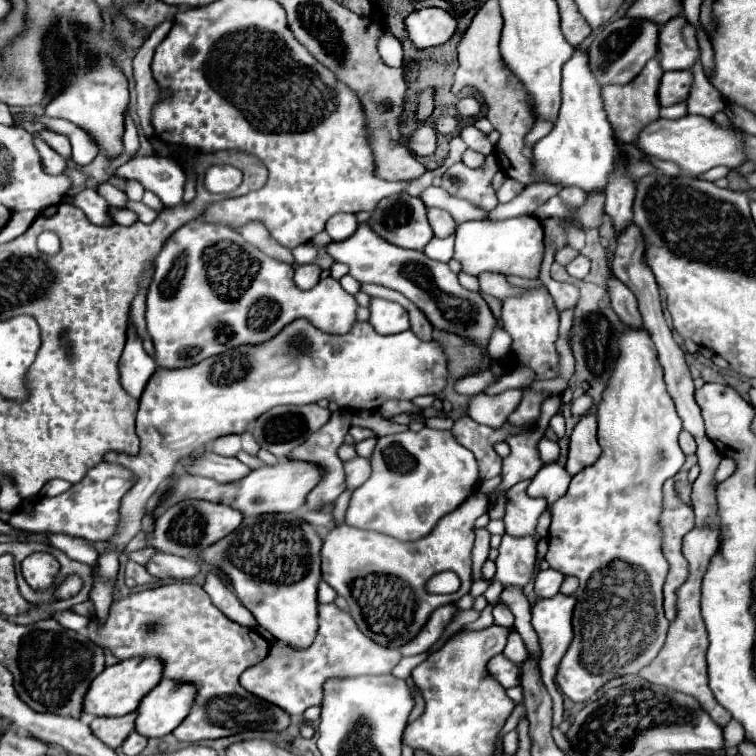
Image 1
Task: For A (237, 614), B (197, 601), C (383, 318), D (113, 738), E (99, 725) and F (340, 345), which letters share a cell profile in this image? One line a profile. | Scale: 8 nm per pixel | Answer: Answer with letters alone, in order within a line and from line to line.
A
B
C
D E
F

